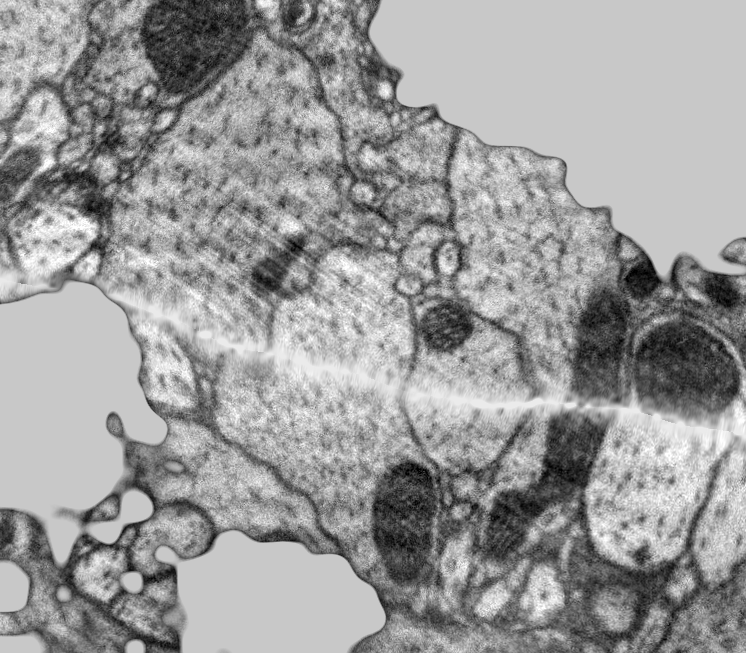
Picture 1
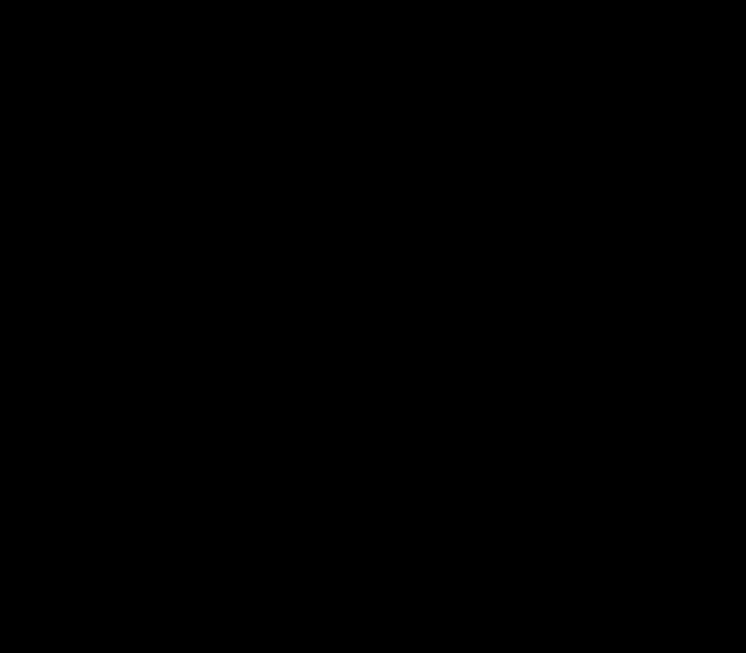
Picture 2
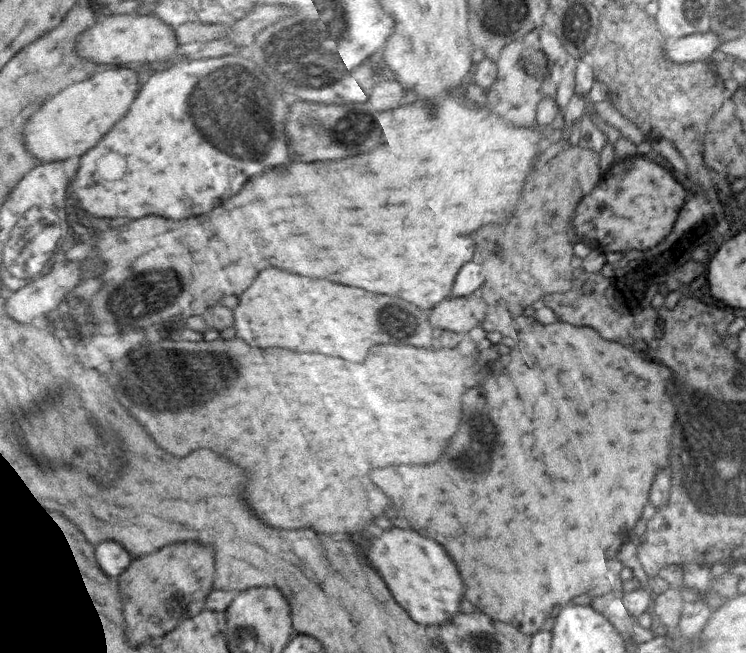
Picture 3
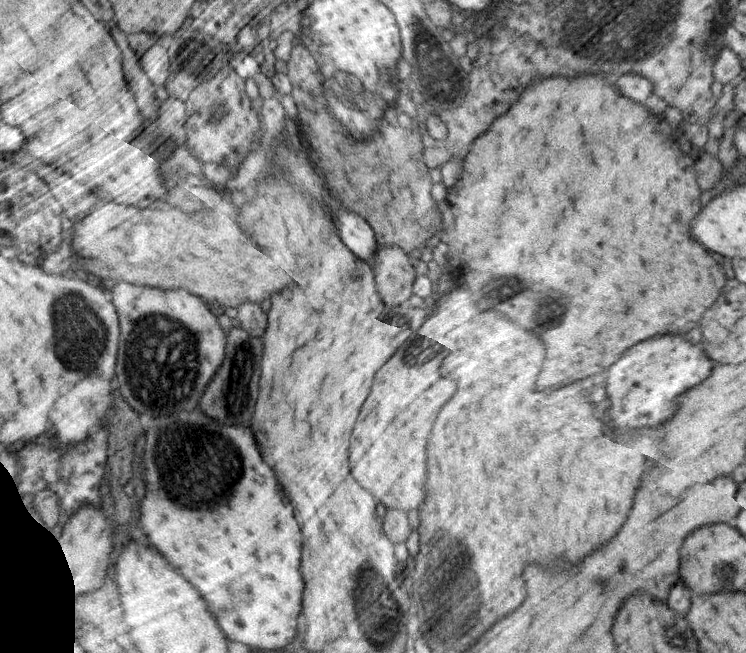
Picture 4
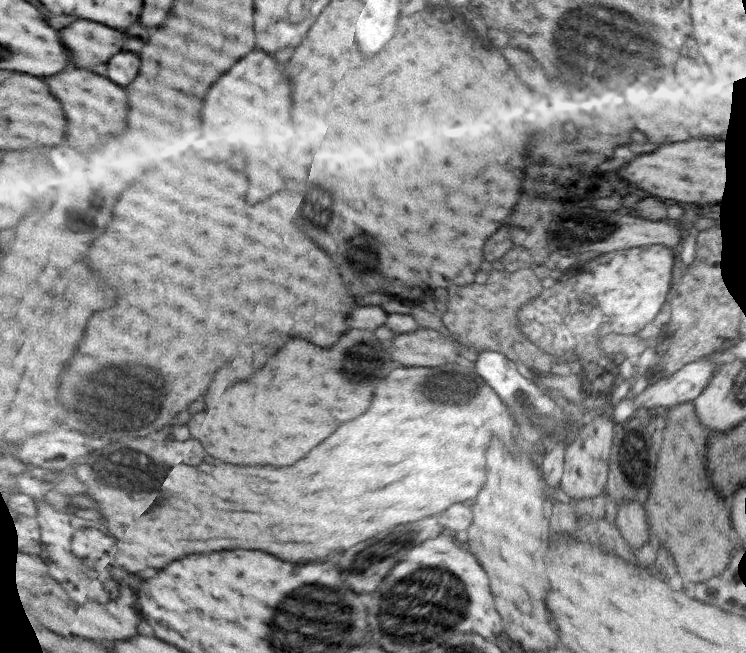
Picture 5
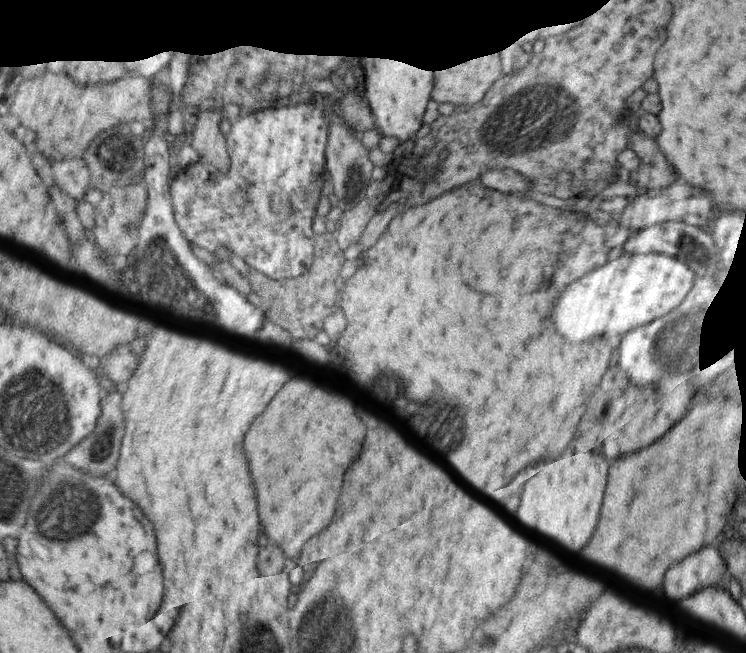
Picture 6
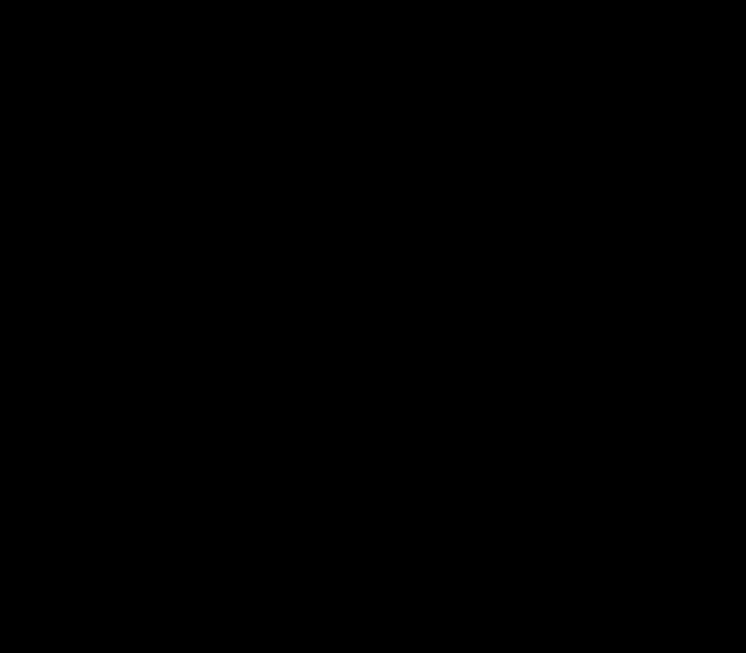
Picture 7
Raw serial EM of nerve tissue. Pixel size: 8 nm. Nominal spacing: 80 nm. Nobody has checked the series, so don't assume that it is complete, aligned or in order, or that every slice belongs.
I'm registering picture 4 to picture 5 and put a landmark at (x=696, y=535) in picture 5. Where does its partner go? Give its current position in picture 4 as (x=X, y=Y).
(x=141, y=6)

